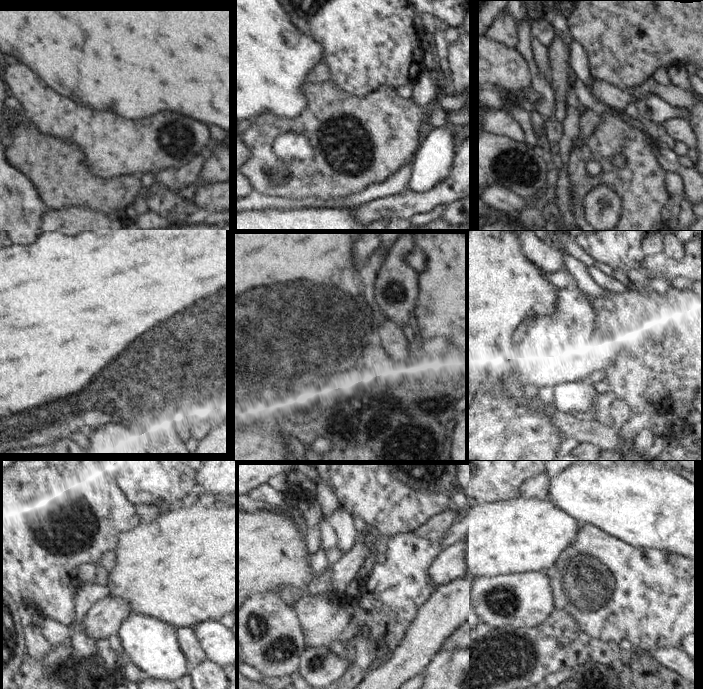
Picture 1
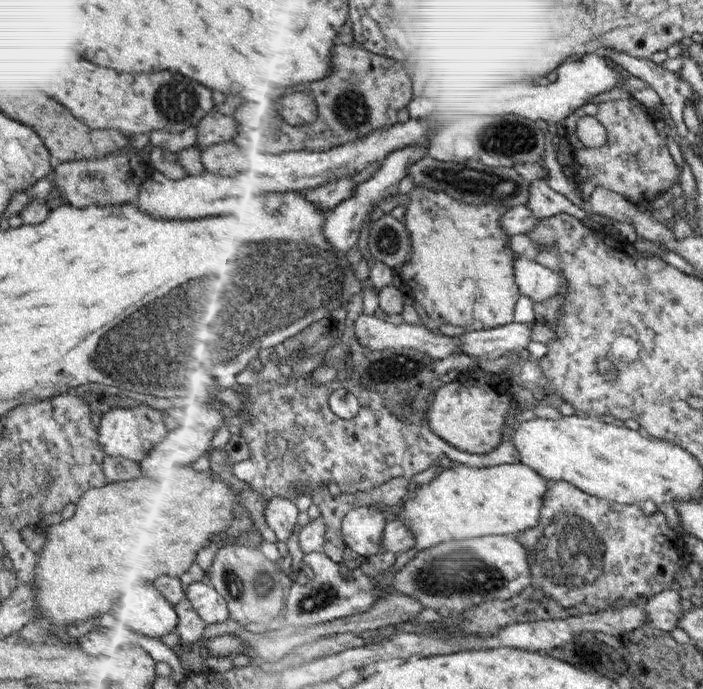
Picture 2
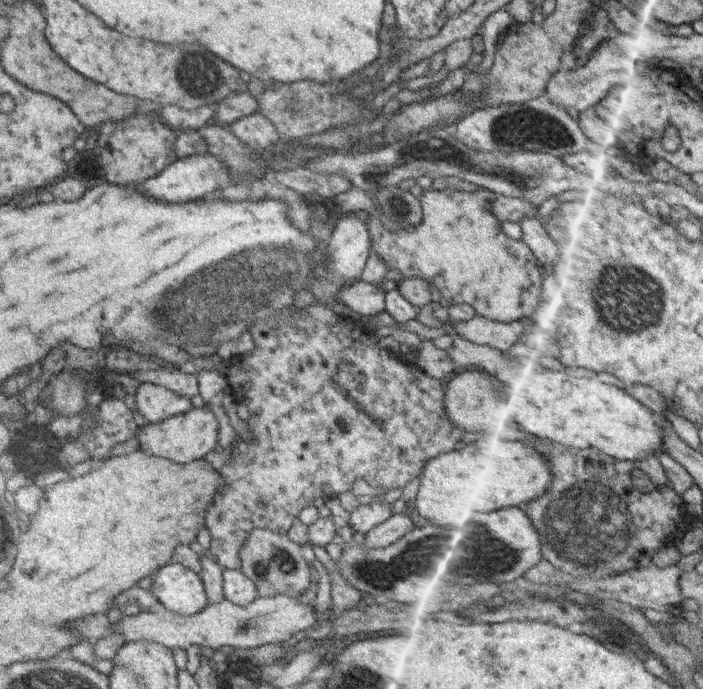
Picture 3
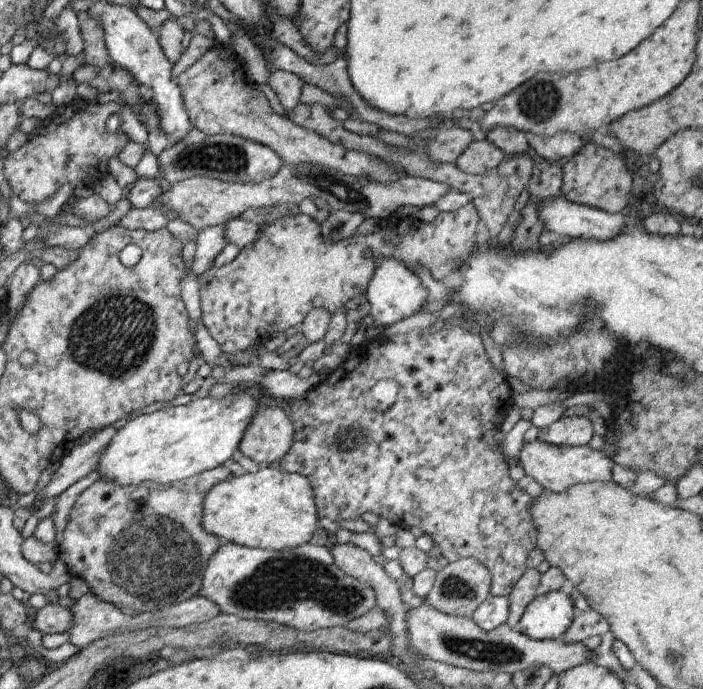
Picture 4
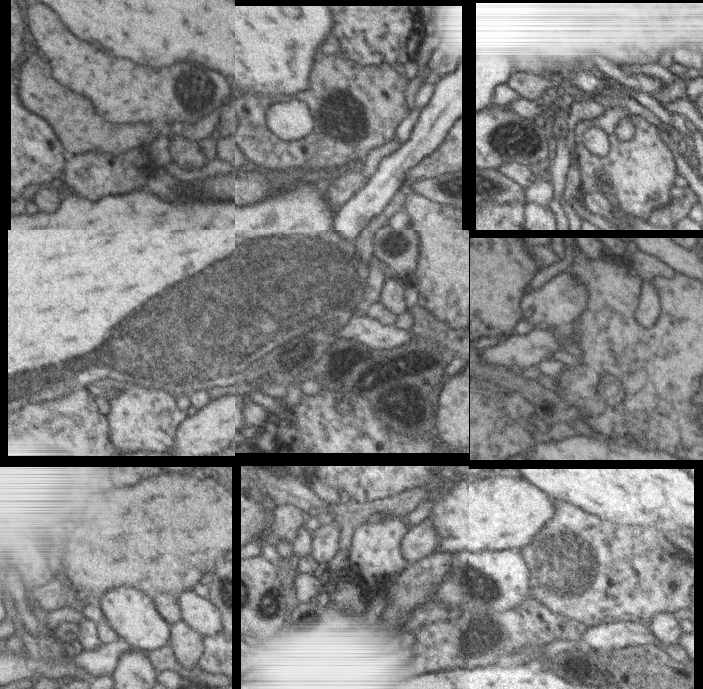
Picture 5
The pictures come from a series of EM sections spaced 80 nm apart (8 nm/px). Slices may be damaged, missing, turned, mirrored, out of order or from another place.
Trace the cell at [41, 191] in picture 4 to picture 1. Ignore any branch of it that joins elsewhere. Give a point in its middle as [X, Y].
[640, 184]

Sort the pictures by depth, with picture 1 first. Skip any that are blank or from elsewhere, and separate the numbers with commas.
1, 5, 2, 3, 4

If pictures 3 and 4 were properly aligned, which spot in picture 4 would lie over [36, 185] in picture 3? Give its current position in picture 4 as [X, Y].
[696, 212]

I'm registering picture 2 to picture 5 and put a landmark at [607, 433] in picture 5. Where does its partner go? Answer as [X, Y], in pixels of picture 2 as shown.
[608, 419]

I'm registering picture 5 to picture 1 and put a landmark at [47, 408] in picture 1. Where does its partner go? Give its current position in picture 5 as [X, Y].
[64, 367]

